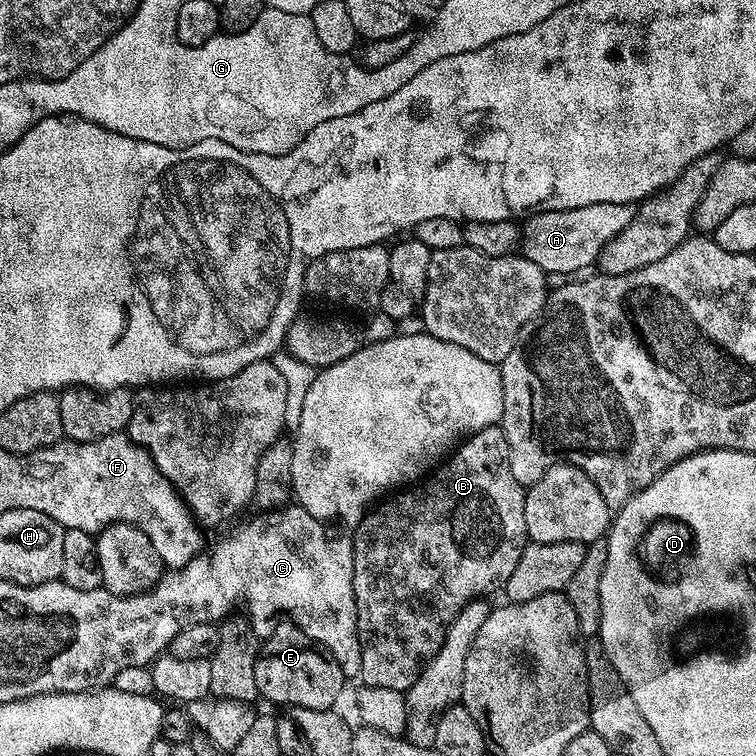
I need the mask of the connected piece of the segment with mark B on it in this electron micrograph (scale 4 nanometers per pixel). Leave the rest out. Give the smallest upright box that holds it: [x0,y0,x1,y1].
[351,427,529,693]

